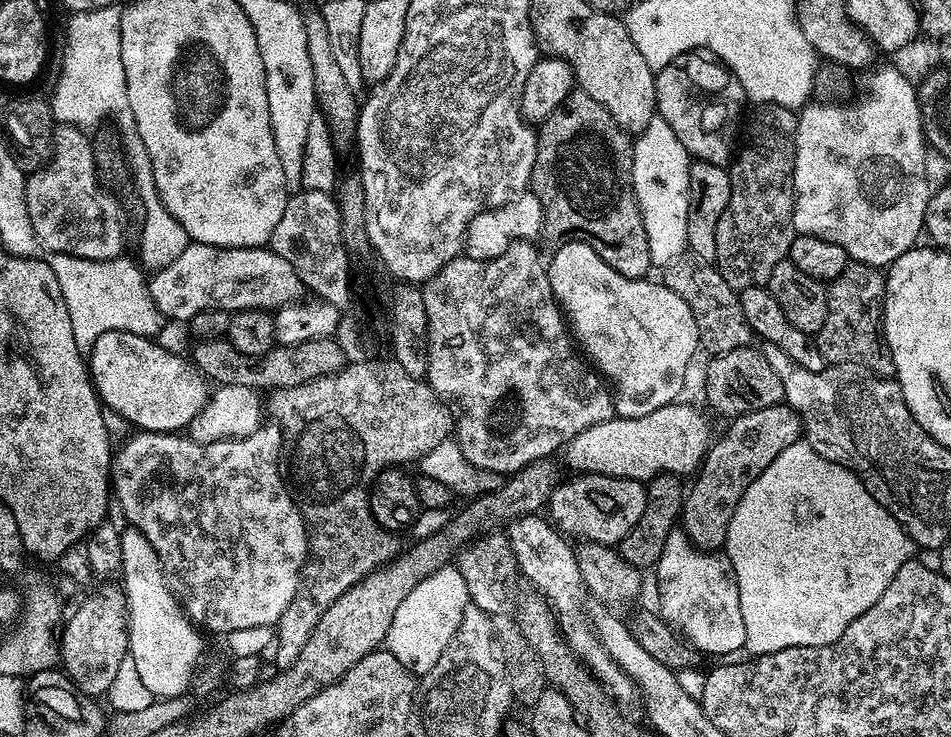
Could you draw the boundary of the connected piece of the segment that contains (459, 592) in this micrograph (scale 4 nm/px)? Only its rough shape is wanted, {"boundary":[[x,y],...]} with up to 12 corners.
{"boundary":[[454,566],[406,594],[387,651],[425,676],[469,602]]}

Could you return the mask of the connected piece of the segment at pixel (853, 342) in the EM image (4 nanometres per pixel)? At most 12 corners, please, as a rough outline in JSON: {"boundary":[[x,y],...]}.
{"boundary":[[850,262],[814,339],[829,365],[895,377],[885,273]]}

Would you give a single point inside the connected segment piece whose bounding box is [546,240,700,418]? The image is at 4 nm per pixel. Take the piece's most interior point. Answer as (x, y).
(642, 335)

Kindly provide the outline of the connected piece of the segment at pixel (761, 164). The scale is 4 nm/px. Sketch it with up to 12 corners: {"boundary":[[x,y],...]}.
{"boundary":[[755,109],[714,234],[737,290],[767,285],[794,226],[797,113]]}

